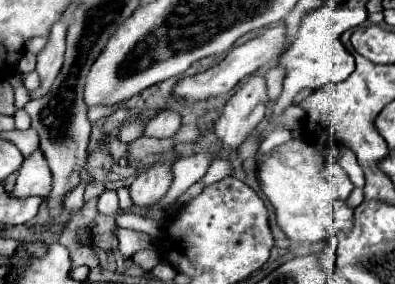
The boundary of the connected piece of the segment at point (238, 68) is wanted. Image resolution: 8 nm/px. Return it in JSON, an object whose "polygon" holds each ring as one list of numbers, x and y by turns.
{"polygon":[[274,26,274,28,266,30,262,36,254,38,254,40,242,44,242,46,236,46,218,66,208,68,208,70,204,70,204,72,200,72,200,74,194,74,194,76,190,76,190,78,182,78,182,80,172,88,172,96,174,96,178,102,190,106,190,104,204,102,204,100,210,100,210,98,216,98,216,96,220,96,220,94,230,92,242,78,246,78,246,76,258,72,270,58,274,58,274,56,280,52,280,46,282,46,282,42,284,42,284,34,286,34,286,32,284,32,284,26]]}

